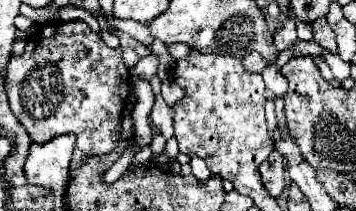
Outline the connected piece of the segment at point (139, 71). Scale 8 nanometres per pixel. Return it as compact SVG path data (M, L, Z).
M147 55L141 57L133 67L131 67L131 75L135 79L145 79L151 81L151 77L157 73L157 57L155 55Z

